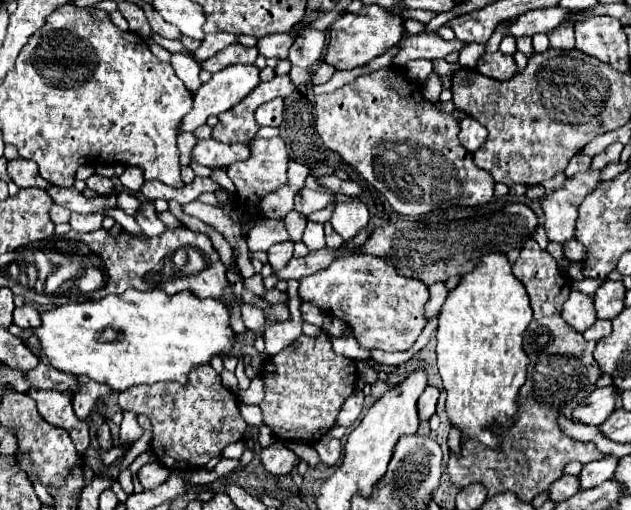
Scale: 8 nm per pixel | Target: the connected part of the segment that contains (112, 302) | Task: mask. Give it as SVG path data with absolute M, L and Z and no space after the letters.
M127 289L121 295L105 295L99 301L69 303L41 313L41 327L27 329L21 341L37 337L37 351L47 357L57 371L71 375L85 375L97 383L109 385L113 391L125 391L131 385L153 385L157 381L185 383L189 369L209 363L213 355L227 355L235 343L235 333L229 327L227 305L215 299L197 299L191 293L167 295L161 289L135 291Z

